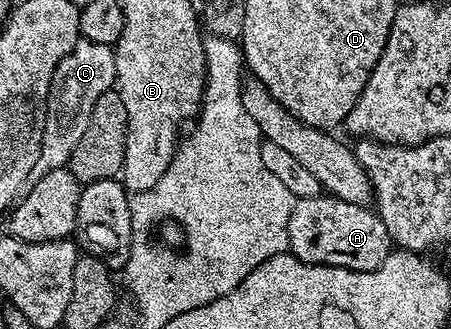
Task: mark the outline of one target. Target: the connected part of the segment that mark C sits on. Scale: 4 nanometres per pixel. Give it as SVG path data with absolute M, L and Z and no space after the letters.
M78 38L76 45L61 58L53 70L49 92L43 100L43 122L39 127L41 148L29 174L30 180L41 179L47 173L68 164L71 153L75 153L75 145L79 145L83 132L87 130L87 121L91 121L91 109L95 109L95 101L99 101L103 93L114 90L117 58L113 47L82 38Z

